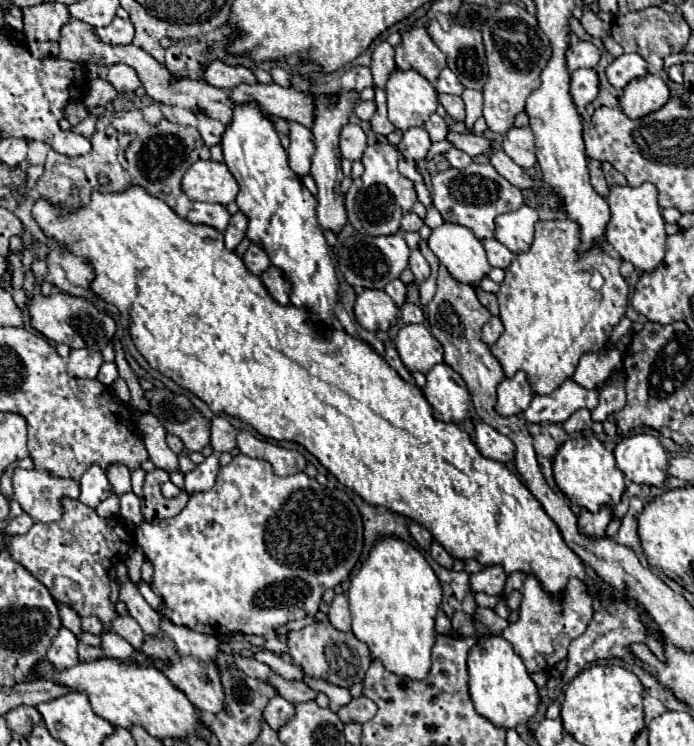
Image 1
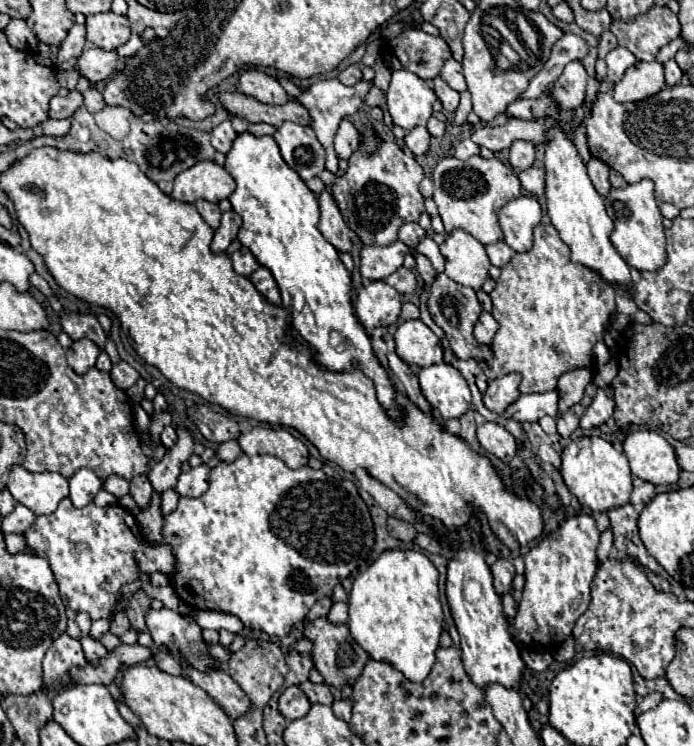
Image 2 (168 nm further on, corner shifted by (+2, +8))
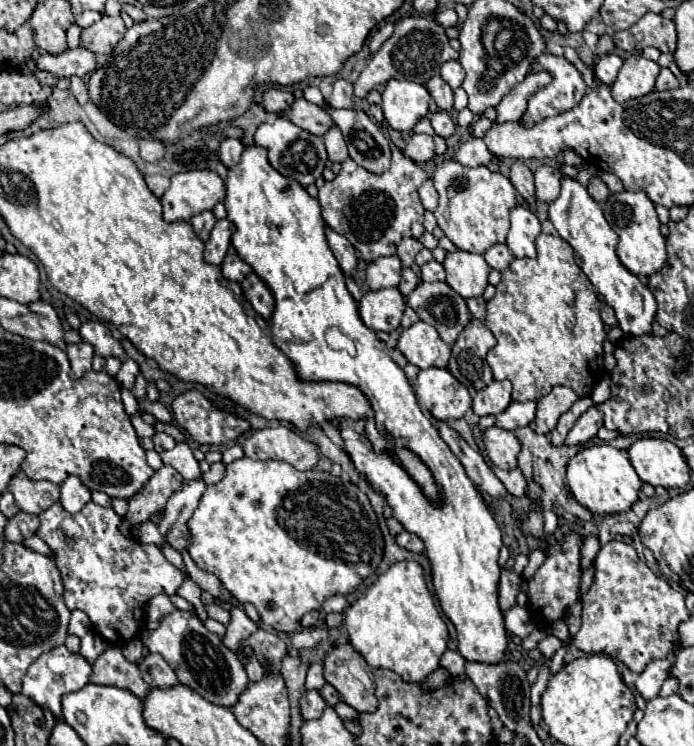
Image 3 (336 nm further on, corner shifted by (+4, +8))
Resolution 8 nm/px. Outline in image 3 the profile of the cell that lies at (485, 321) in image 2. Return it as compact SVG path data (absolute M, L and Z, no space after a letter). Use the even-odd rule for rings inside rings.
M473 318L453 344L453 358L457 360L461 376L471 382L475 390L481 390L493 382L491 368L485 366L487 352L497 344L483 320Z

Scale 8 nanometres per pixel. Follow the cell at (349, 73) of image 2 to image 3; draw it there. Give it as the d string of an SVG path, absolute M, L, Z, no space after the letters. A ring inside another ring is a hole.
M345 78L335 80L333 84L333 92L327 100L333 108L353 108L353 84Z

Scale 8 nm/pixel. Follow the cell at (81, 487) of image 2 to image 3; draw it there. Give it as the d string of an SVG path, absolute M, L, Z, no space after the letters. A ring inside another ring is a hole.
M69 476L61 484L61 504L67 512L77 514L91 500L91 490L79 480L79 476Z

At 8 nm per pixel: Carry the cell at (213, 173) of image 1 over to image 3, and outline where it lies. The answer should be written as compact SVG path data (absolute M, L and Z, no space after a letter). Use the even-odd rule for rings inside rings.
M189 170L189 172L173 174L169 190L161 196L163 218L167 222L191 220L191 216L195 216L195 214L199 214L203 210L211 210L217 202L223 202L225 200L225 192L227 192L225 184L223 184L221 176L215 170Z

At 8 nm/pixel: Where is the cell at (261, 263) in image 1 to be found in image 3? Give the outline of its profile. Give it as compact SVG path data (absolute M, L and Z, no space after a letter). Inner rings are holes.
M227 254L221 268L223 268L223 276L233 282L241 282L249 272L253 272L253 268L239 254Z

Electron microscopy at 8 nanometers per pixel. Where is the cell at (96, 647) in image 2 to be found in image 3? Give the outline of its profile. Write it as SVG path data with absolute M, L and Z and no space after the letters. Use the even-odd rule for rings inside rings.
M111 646L93 662L93 672L89 676L89 682L125 688L141 700L149 690L149 684L145 684L145 680L141 678L139 668L127 662L119 648L111 648Z

